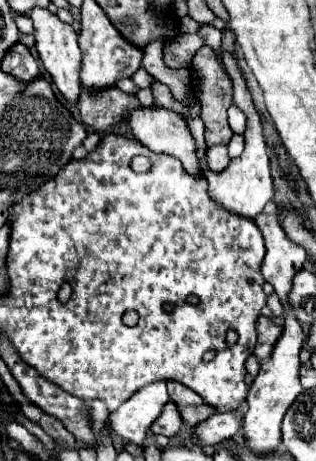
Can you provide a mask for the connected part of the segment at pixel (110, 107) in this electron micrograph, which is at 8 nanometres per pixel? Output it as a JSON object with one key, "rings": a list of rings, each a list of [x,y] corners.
{"rings":[[[113,88],[105,90],[105,94],[97,94],[97,98],[89,98],[89,94],[85,94],[83,90],[77,106],[85,126],[89,126],[95,132],[105,132],[111,124],[125,122],[131,110],[141,108],[141,102],[135,96]]]}

